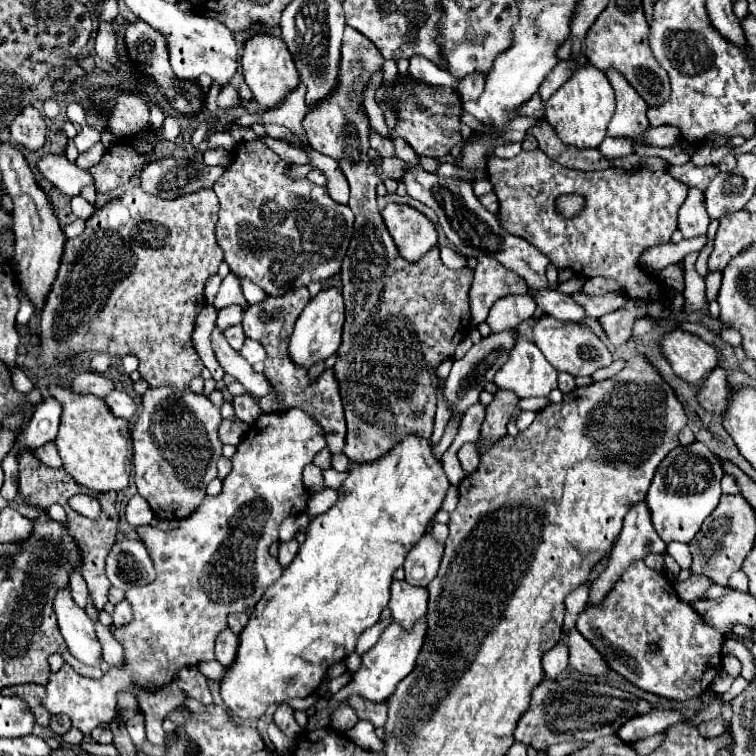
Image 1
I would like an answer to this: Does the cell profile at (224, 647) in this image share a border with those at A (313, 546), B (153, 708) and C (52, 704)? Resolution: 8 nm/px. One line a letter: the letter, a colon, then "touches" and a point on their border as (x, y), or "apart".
A: touches (235, 655)
B: apart
C: touches (216, 642)

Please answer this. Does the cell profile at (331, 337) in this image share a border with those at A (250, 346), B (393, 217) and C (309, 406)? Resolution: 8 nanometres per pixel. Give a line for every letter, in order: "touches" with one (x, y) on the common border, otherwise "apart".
A: apart
B: apart
C: touches (290, 336)

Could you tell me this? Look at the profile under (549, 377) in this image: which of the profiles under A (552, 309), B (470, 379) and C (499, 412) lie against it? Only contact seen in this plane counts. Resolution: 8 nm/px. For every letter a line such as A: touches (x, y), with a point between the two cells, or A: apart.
A: apart
B: touches (507, 357)
C: touches (511, 391)

